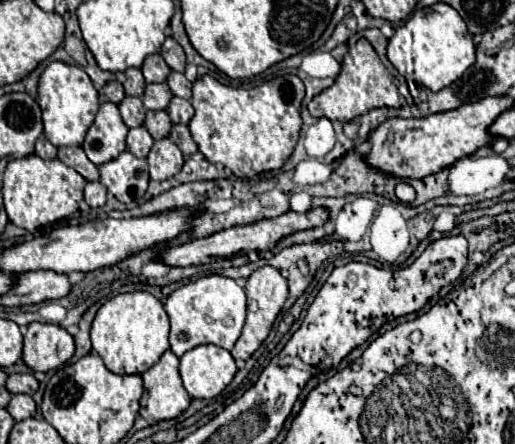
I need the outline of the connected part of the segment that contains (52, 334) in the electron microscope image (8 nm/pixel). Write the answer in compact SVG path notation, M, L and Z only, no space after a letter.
M31 323L27 325L23 363L31 371L51 371L71 359L75 351L73 337L59 325L53 323Z

